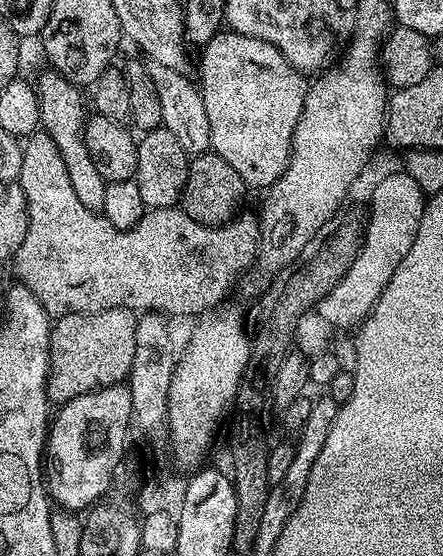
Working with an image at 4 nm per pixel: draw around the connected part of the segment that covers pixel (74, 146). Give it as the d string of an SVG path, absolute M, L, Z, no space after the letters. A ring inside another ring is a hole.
M45 68L38 78L35 78L37 99L39 100L39 116L41 117L40 129L51 136L59 150L63 163L67 166L67 173L71 178L72 189L75 197L86 208L101 212L106 199L106 180L95 168L95 160L91 160L91 152L87 152L85 132L87 129L87 98L83 95L82 87L76 86L71 80L57 73L52 68Z

